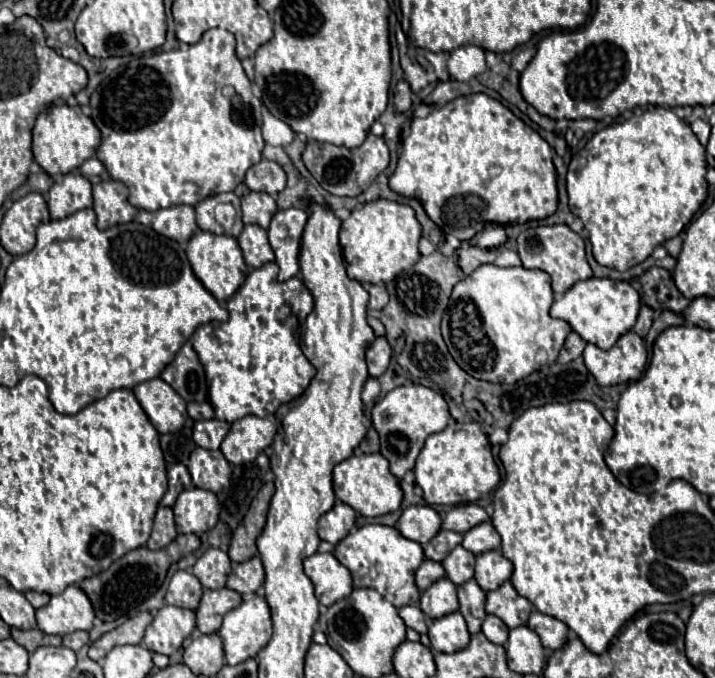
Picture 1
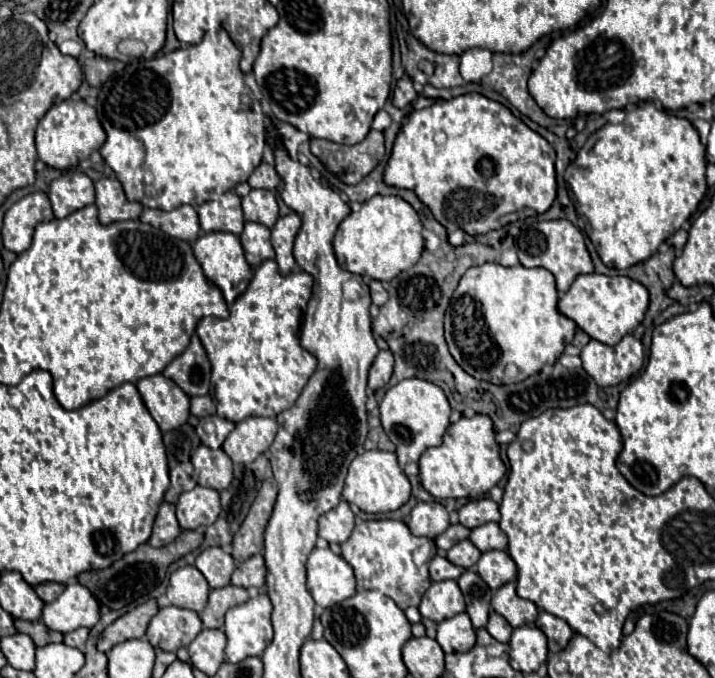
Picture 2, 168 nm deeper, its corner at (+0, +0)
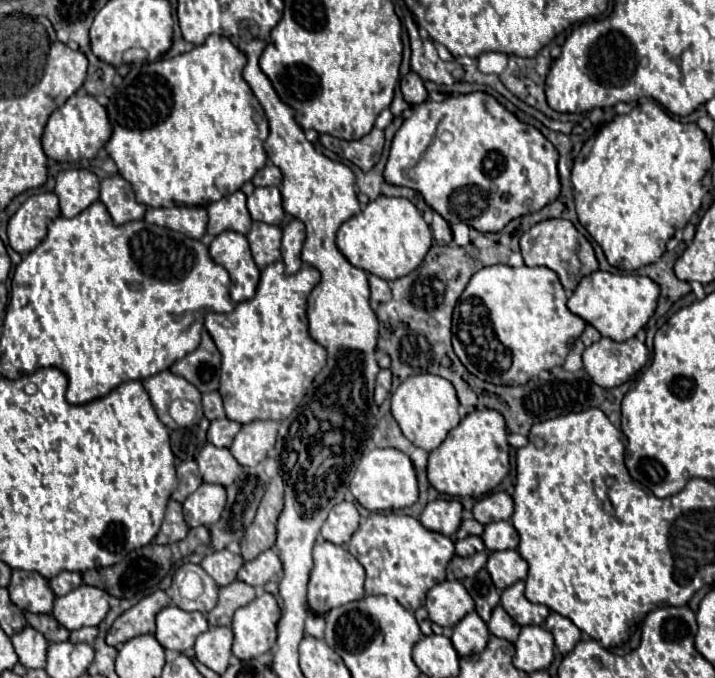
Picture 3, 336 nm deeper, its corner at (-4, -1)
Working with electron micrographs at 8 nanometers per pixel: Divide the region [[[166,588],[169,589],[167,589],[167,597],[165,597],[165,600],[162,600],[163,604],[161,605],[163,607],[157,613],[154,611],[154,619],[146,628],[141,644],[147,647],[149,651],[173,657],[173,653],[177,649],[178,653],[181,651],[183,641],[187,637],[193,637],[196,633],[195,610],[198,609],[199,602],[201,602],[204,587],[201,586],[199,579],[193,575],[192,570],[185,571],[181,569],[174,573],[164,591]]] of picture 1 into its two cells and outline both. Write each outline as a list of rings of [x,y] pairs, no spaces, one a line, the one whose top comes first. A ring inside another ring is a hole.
[[[178,570],[169,580],[164,591],[167,589],[167,597],[162,600],[163,603],[184,607],[185,609],[197,610],[204,587],[192,570]]]
[[[166,603],[161,604],[163,607],[157,611],[154,611],[154,619],[145,630],[145,635],[141,642],[142,646],[147,647],[149,651],[155,653],[161,653],[173,657],[175,651],[178,649],[181,651],[183,641],[195,635],[196,633],[196,612],[191,609],[185,609],[184,607],[176,607],[175,605],[169,605]]]

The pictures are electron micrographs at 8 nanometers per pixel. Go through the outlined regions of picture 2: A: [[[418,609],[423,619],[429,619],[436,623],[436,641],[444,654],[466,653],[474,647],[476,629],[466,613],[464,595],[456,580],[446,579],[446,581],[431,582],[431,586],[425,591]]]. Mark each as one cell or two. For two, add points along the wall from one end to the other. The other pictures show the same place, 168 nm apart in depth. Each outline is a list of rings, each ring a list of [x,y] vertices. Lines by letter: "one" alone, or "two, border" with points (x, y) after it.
A: two, border (465, 612), (457, 612), (436, 623)

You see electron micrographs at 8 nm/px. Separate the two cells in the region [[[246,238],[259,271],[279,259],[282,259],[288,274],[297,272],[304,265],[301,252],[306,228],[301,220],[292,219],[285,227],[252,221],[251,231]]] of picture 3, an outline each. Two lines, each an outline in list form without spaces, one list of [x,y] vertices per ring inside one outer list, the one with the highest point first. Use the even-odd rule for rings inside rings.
[[[292,219],[282,227],[281,254],[285,271],[293,274],[303,267],[302,247],[306,239],[306,228],[301,220]]]
[[[252,221],[251,231],[246,234],[252,258],[259,268],[265,269],[269,264],[282,259],[282,227],[265,222]]]

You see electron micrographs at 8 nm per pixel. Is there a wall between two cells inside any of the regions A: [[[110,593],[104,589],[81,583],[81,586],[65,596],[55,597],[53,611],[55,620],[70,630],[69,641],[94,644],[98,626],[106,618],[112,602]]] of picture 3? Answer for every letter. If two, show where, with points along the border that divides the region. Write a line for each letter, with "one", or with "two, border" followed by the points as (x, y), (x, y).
A: two, border (97, 627), (85, 625), (70, 631)

